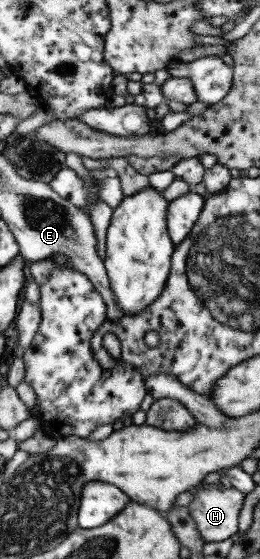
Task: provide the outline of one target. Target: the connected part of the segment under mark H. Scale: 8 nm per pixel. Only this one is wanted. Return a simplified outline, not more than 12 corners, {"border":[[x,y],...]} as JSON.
{"border":[[206,484],[187,510],[204,543],[236,534],[241,491]]}

